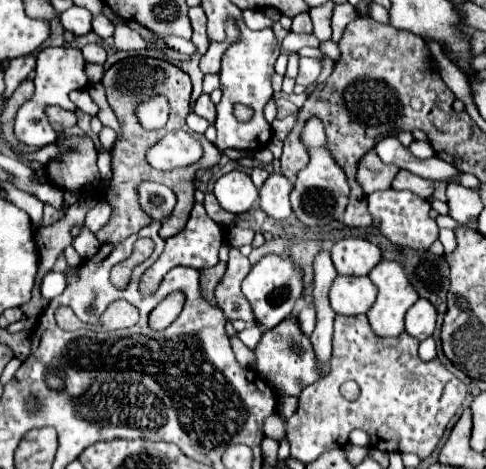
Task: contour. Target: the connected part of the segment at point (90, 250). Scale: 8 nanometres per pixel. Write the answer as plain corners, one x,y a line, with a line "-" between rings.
84,227
78,237
74,239
72,246
82,260
87,260
98,252
101,244
95,234

